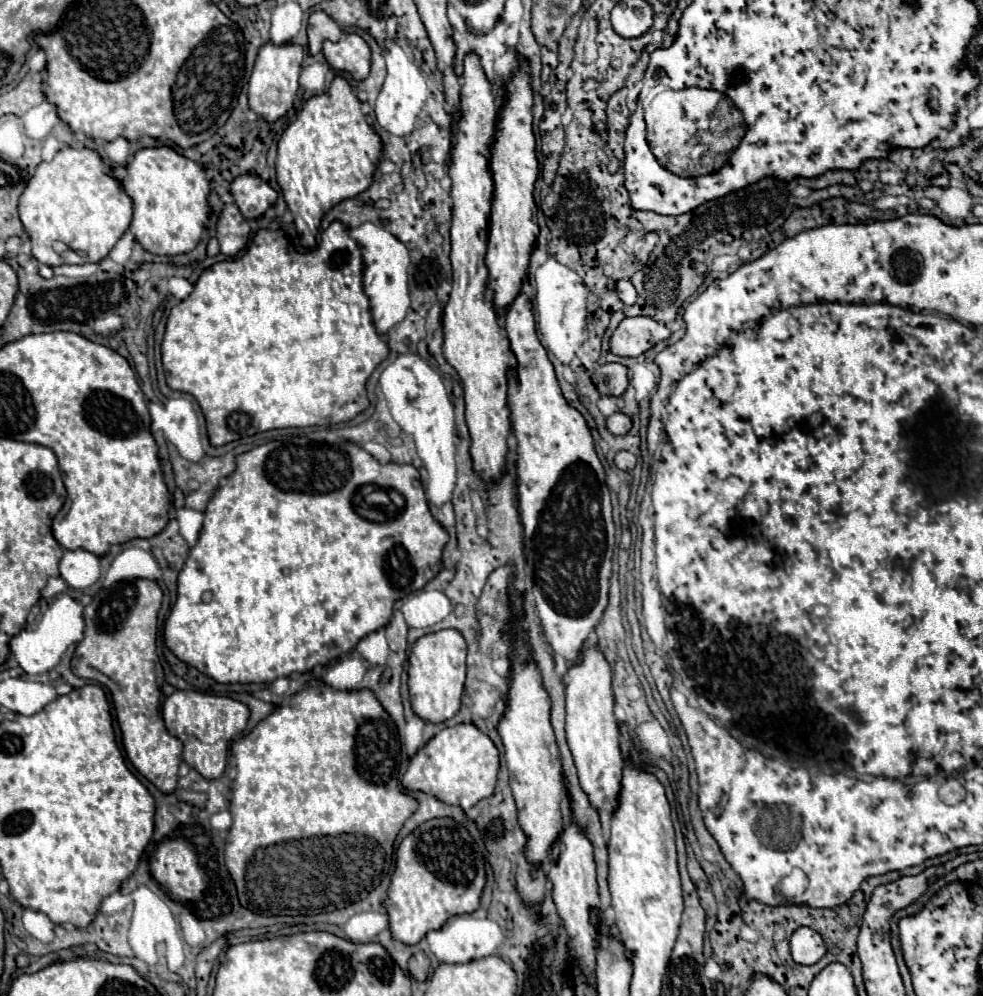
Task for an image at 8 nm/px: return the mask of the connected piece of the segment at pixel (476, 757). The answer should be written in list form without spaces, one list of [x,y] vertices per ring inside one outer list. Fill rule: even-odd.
[[[459,723],[455,727],[445,727],[439,731],[417,755],[411,759],[407,773],[403,775],[403,787],[411,791],[425,791],[449,805],[459,805],[469,809],[477,801],[493,795],[499,771],[499,751],[473,723]]]

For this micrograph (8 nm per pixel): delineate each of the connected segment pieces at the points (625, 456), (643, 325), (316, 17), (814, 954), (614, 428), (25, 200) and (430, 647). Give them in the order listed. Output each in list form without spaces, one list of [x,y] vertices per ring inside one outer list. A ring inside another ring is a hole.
[[[619,451],[619,453],[615,455],[615,465],[617,465],[621,471],[633,469],[635,463],[637,463],[637,459],[635,459],[635,455],[629,453],[629,451]]]
[[[629,317],[619,323],[611,337],[611,351],[621,357],[639,357],[655,343],[669,339],[671,331],[651,317]]]
[[[313,11],[309,17],[309,27],[307,27],[307,35],[309,35],[309,53],[317,55],[323,47],[323,41],[337,41],[341,37],[341,27],[337,25],[337,21],[333,17],[329,17],[325,11]]]
[[[799,927],[791,935],[789,943],[791,943],[793,961],[801,963],[801,965],[817,963],[825,955],[825,951],[827,951],[823,937],[815,929],[811,929],[811,927]]]
[[[613,413],[607,417],[607,429],[613,435],[627,435],[631,429],[631,419],[625,413]]]
[[[65,147],[53,161],[39,163],[19,199],[19,217],[31,239],[31,253],[39,263],[51,267],[63,263],[99,263],[129,229],[133,201],[121,183],[105,173],[105,163],[95,149]],[[55,241],[65,243],[67,251],[57,253],[53,249]],[[79,251],[85,251],[87,257],[79,257]]]
[[[457,629],[427,633],[417,639],[409,655],[409,695],[413,711],[431,723],[451,719],[461,705],[463,683],[467,675],[467,641]]]

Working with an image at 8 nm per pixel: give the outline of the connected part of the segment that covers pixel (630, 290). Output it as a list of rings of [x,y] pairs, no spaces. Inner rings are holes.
[[[621,279],[617,283],[617,293],[625,305],[633,305],[637,301],[637,291],[629,279]]]

